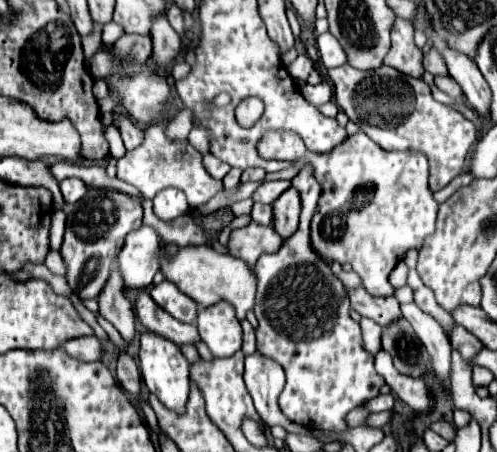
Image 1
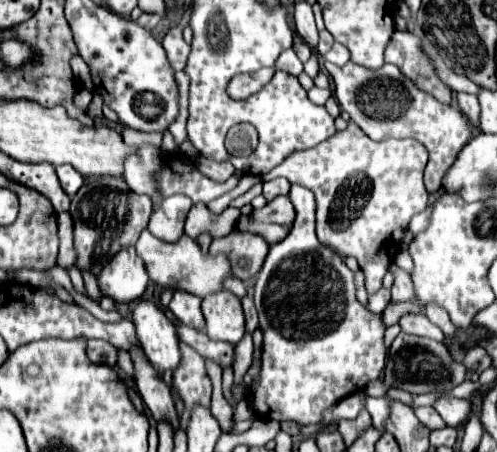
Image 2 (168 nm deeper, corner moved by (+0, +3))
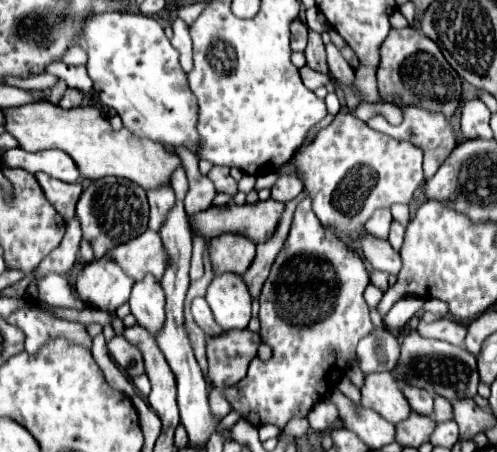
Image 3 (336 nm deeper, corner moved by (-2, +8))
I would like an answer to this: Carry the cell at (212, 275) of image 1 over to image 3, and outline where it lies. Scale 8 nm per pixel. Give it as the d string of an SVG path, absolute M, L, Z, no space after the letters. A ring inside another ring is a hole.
M152 230L128 240L126 244L120 244L108 256L134 280L140 280L144 274L152 274L160 280L166 268L162 240Z

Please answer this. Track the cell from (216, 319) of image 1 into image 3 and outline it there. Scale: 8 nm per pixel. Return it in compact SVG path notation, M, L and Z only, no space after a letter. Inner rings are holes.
M232 272L216 276L208 286L206 300L212 308L216 322L224 330L242 330L248 326L252 316L252 298L242 276Z

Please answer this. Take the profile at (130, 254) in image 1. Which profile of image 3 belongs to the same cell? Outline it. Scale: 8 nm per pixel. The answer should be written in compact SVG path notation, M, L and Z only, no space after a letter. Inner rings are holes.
M104 256L84 266L76 278L76 292L86 306L114 312L118 306L128 302L132 284L134 280L126 276L114 260Z

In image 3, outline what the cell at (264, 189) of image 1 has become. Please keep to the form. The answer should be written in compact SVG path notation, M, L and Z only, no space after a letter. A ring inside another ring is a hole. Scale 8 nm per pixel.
M280 176L278 182L274 184L272 188L272 200L278 200L278 202L288 202L292 198L296 198L300 192L302 192L302 182L296 178L296 176Z

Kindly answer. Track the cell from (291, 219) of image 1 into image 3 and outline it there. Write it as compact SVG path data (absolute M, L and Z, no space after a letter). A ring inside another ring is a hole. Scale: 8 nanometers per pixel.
M272 198L266 200L266 202L242 204L242 206L238 206L234 202L228 202L224 206L210 206L210 208L202 210L202 212L190 216L188 222L190 222L190 230L200 234L202 238L214 238L214 236L220 236L222 232L232 232L232 234L246 236L248 240L258 244L258 242L266 242L274 234L282 210L284 210L284 204L276 202Z

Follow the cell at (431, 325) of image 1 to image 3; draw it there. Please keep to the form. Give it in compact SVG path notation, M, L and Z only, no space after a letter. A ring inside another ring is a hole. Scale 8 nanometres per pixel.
M366 232L360 240L360 248L364 252L364 258L376 268L376 270L382 270L382 272L388 272L388 274L396 274L400 272L400 254L390 246L388 240L380 240L376 236L372 236L370 232Z

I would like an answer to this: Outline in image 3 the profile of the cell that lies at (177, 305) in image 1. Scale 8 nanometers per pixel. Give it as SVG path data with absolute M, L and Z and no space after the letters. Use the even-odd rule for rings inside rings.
M194 298L192 302L192 316L196 320L196 324L208 334L208 336L220 336L224 334L224 330L216 324L212 312L210 312L210 306L204 298Z

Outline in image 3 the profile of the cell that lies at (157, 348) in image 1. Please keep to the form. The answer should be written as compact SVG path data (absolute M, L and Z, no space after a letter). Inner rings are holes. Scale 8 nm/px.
M144 276L132 286L130 294L130 310L136 316L138 324L148 328L148 332L156 332L164 322L164 290L154 276Z

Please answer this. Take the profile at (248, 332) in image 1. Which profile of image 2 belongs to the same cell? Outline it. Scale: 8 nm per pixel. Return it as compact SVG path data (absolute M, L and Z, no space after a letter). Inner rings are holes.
M248 287L248 295L242 299L242 305L244 305L244 317L246 317L246 333L252 333L258 327L258 313L252 301L252 287Z

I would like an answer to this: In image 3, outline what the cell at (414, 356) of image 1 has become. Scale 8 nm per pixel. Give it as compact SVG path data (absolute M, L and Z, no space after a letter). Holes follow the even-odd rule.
M410 332L404 338L396 374L400 382L406 382L418 388L426 388L430 394L444 396L450 402L462 400L462 398L474 398L478 384L480 384L478 370L476 370L476 356L472 356L462 346L452 346L448 342L422 338L418 332Z

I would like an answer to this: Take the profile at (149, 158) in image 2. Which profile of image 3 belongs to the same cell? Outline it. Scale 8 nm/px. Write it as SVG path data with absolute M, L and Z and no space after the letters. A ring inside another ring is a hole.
M158 188L148 192L148 204L150 204L150 230L160 232L172 204L174 204L174 192L172 188Z

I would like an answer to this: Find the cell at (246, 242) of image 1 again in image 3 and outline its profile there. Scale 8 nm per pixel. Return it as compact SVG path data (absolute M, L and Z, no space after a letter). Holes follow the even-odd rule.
M220 234L210 240L210 262L214 276L224 272L244 274L256 256L256 244L238 234Z

